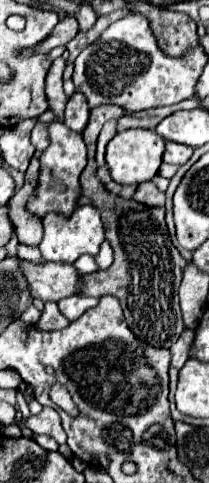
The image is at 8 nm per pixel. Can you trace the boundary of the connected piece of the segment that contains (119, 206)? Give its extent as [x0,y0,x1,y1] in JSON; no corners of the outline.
[79,106,185,348]

